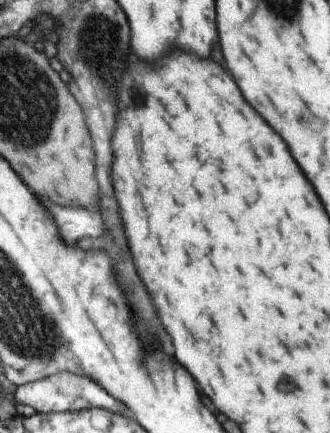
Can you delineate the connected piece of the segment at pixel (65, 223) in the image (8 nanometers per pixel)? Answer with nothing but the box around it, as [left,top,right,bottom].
[46,201,104,243]

